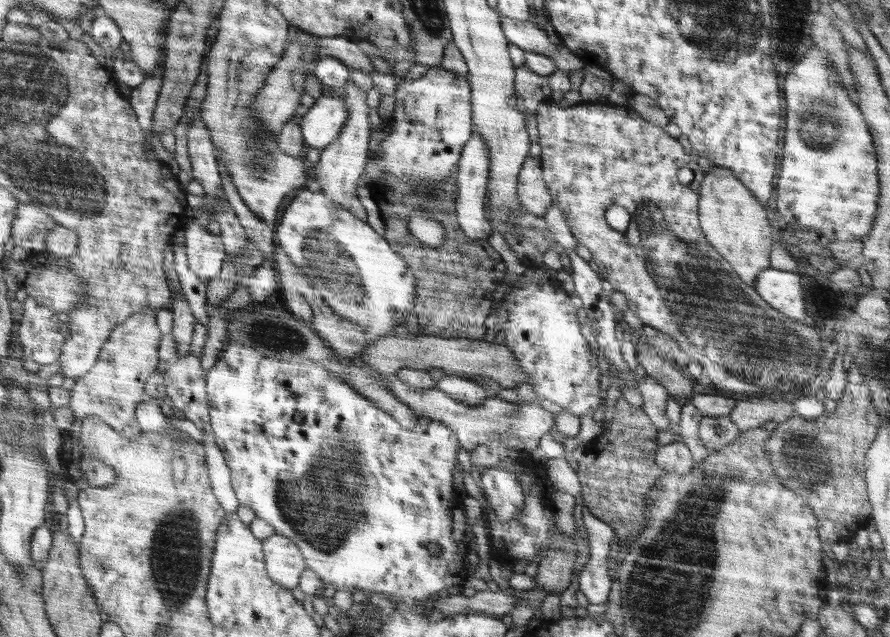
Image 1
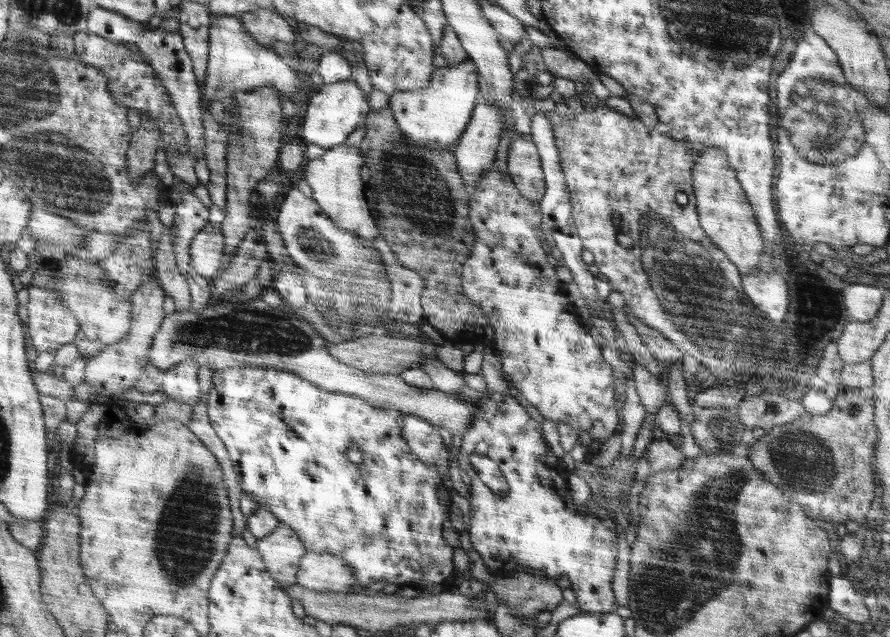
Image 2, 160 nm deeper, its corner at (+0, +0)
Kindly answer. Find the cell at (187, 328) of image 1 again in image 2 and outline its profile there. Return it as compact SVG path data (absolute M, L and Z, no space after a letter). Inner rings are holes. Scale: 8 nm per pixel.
M164 229L158 248L156 248L156 274L163 284L164 290L175 302L175 312L184 312L191 308L191 292L185 276L175 263L175 253L170 240L170 230Z

